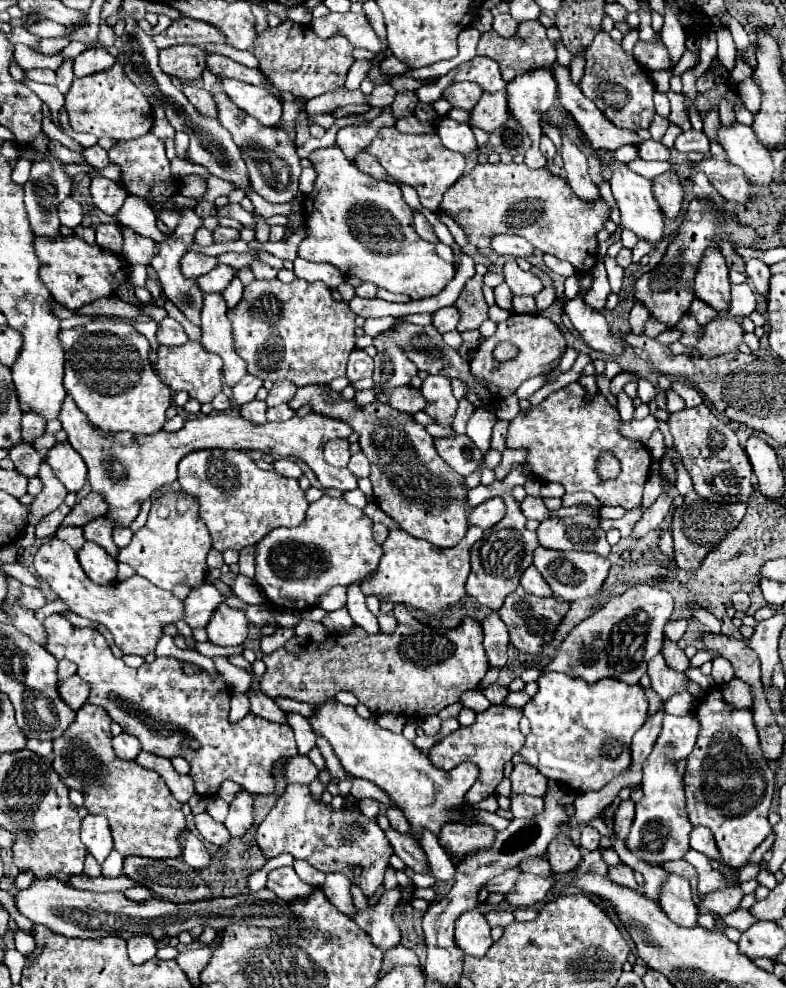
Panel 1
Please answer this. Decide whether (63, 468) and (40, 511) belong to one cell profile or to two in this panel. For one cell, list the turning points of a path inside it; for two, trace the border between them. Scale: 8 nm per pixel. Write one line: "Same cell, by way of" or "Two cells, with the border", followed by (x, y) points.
Two cells, with the border (44, 463), (48, 464), (52, 468), (54, 475), (60, 480), (60, 483), (69, 492)

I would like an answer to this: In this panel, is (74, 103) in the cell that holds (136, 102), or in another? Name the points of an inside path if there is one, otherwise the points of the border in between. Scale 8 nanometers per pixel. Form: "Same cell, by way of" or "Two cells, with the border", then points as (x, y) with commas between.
Same cell, by way of (105, 99)

